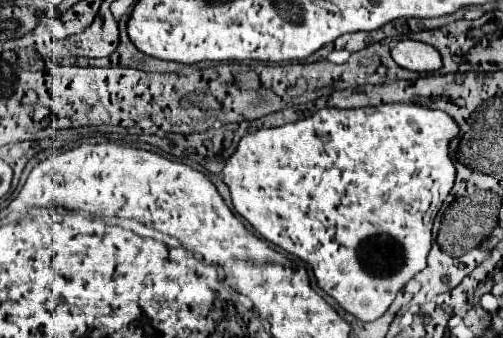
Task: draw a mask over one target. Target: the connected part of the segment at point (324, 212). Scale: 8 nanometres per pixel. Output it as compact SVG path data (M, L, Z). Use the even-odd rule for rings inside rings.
M382 104L382 106L372 106L372 108L356 108L356 110L336 110L336 108L324 108L312 114L310 118L302 118L292 124L284 124L280 128L262 128L256 130L254 134L246 134L234 156L226 162L222 180L228 184L232 202L236 212L252 224L252 228L264 236L268 242L280 246L288 254L296 254L300 260L312 266L316 274L318 288L324 290L328 296L332 296L346 312L356 316L362 322L372 322L380 318L392 300L396 298L398 290L414 278L420 270L426 268L426 256L432 246L432 222L450 194L454 186L454 176L456 168L448 156L448 142L458 134L458 128L454 120L440 112L440 110L428 110L416 104Z

